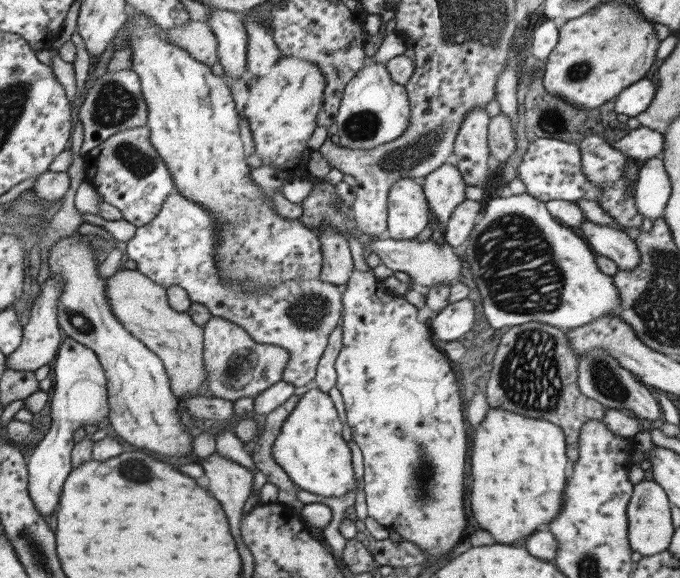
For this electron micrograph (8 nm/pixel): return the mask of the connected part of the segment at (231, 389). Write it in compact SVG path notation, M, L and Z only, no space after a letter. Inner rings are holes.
M210 316L202 327L202 355L206 372L205 388L215 398L223 398L232 403L243 396L254 399L272 384L281 381L282 372L289 360L289 353L280 346L253 341L240 326Z

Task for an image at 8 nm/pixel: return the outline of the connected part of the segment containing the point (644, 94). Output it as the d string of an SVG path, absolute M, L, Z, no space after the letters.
M643 78L633 85L627 86L613 100L616 114L625 114L628 117L635 117L641 114L655 96L653 82Z

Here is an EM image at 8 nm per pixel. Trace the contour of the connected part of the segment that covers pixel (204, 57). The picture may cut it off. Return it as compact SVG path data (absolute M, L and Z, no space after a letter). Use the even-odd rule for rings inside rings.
M188 20L168 31L168 41L186 50L193 60L205 67L217 63L217 41L207 23Z

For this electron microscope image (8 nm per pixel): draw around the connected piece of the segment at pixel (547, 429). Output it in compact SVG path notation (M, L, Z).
M501 408L489 410L484 421L471 430L473 445L469 456L469 512L471 518L491 534L495 542L523 542L537 528L545 527L562 509L564 498L565 452L564 434L561 429L546 420L527 418Z

